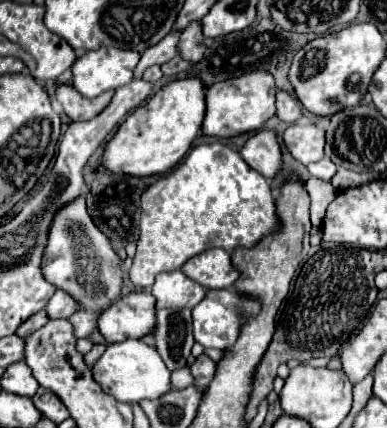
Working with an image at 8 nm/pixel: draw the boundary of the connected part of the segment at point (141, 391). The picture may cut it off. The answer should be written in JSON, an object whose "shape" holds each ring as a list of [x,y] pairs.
{"shape":[[[124,340],[118,344],[108,344],[106,352],[96,360],[92,368],[94,380],[102,390],[114,396],[118,402],[140,402],[160,398],[170,390],[170,372],[158,352],[142,340]]]}

